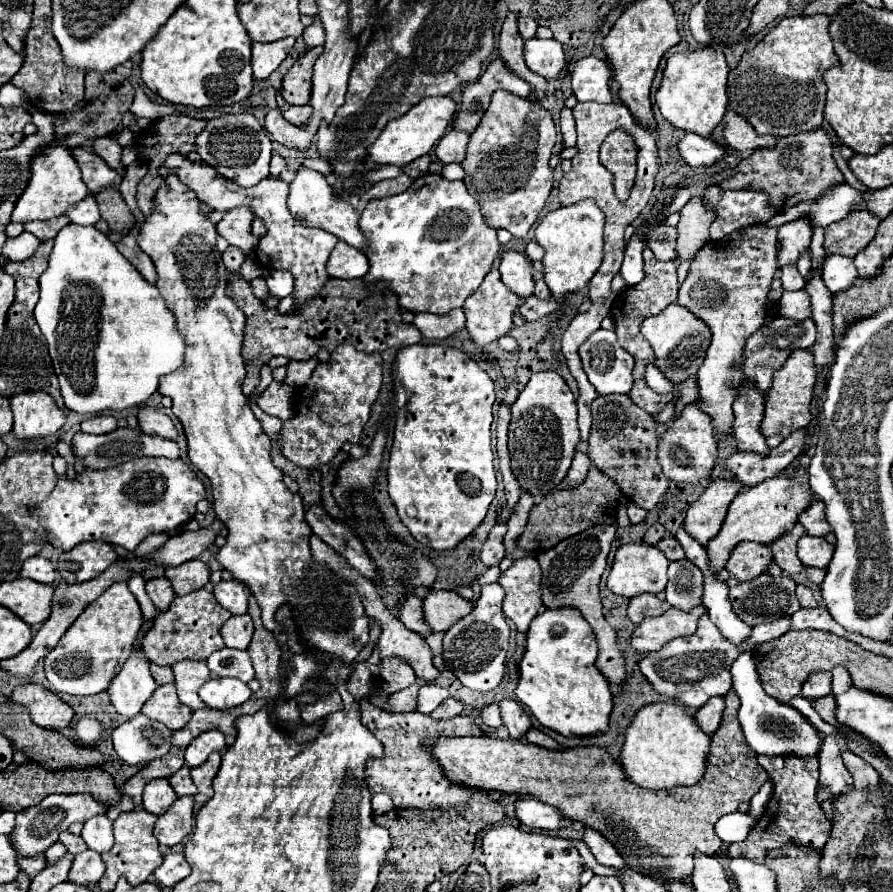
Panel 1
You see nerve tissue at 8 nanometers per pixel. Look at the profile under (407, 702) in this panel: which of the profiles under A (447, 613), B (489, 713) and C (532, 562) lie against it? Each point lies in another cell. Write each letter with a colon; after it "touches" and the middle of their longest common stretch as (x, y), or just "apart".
A: apart
B: apart
C: apart

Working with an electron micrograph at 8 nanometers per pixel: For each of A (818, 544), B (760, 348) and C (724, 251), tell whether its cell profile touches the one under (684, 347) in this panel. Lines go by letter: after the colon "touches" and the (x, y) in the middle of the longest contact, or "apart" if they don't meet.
A: apart
B: apart
C: touches (706, 328)

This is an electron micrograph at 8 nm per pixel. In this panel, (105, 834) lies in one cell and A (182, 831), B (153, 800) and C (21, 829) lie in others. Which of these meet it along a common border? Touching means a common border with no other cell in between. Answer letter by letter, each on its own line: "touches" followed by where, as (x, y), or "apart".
A: apart
B: apart
C: touches (93, 815)

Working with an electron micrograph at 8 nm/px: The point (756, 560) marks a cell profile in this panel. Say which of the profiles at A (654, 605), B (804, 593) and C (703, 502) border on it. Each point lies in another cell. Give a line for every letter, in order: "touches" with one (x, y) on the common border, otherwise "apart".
A: apart
B: apart
C: apart

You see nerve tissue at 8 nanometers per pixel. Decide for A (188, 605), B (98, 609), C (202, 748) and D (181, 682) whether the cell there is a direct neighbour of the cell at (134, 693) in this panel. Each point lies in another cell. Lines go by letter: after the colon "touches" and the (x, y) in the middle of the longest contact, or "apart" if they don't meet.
A: touches (145, 651)
B: touches (123, 663)
C: apart
D: apart

